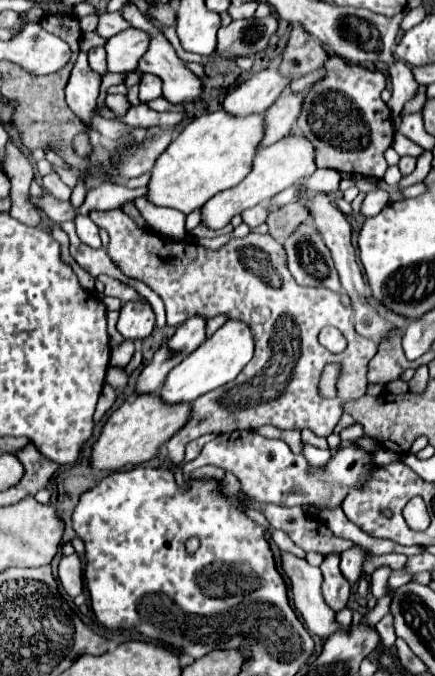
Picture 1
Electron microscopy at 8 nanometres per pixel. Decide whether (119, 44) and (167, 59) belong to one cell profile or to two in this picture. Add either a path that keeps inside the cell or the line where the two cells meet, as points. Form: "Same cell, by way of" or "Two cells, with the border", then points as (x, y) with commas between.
Two cells, with the border (131, 26), (137, 27), (138, 29), (143, 29), (151, 35), (151, 43), (149, 44), (148, 52), (140, 59), (139, 68)

